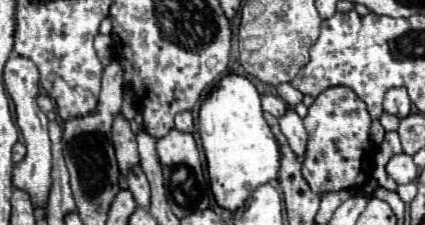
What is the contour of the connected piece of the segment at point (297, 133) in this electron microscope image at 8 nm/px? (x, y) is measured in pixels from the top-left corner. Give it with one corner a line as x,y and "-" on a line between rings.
286,106
286,112
278,118
282,134
288,138
290,148
296,152
298,160
304,160
304,150
306,150
306,130
302,124
302,118
296,114
294,106

